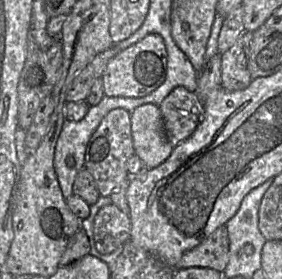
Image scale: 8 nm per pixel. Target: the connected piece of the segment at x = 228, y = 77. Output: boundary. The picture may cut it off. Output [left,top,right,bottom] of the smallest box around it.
[221,31,252,90]

